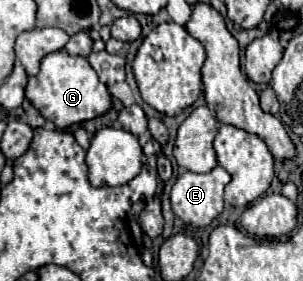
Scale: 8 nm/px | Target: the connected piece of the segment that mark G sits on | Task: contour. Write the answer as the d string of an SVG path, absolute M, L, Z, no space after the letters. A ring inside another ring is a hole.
M65 50L53 52L43 58L41 72L37 76L31 76L27 82L25 98L45 120L51 120L61 130L83 124L111 110L111 96L105 86L99 86L99 78L87 58L69 56Z

